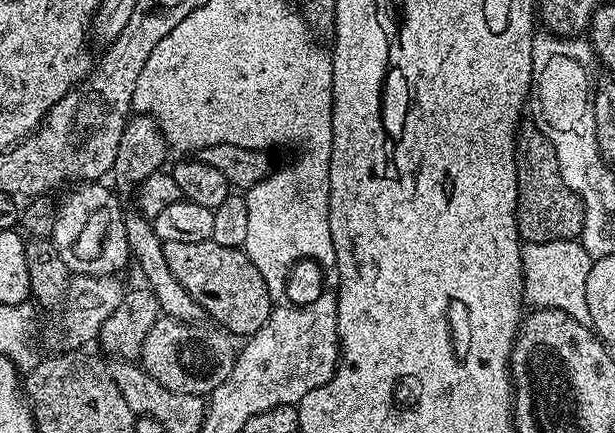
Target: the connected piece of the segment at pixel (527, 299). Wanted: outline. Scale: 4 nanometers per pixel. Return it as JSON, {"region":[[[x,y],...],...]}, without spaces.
{"region":[[[578,240],[525,243],[521,251],[521,266],[525,273],[524,302],[541,310],[555,308],[574,317],[580,324],[591,325],[587,306],[587,276],[592,259]]]}

